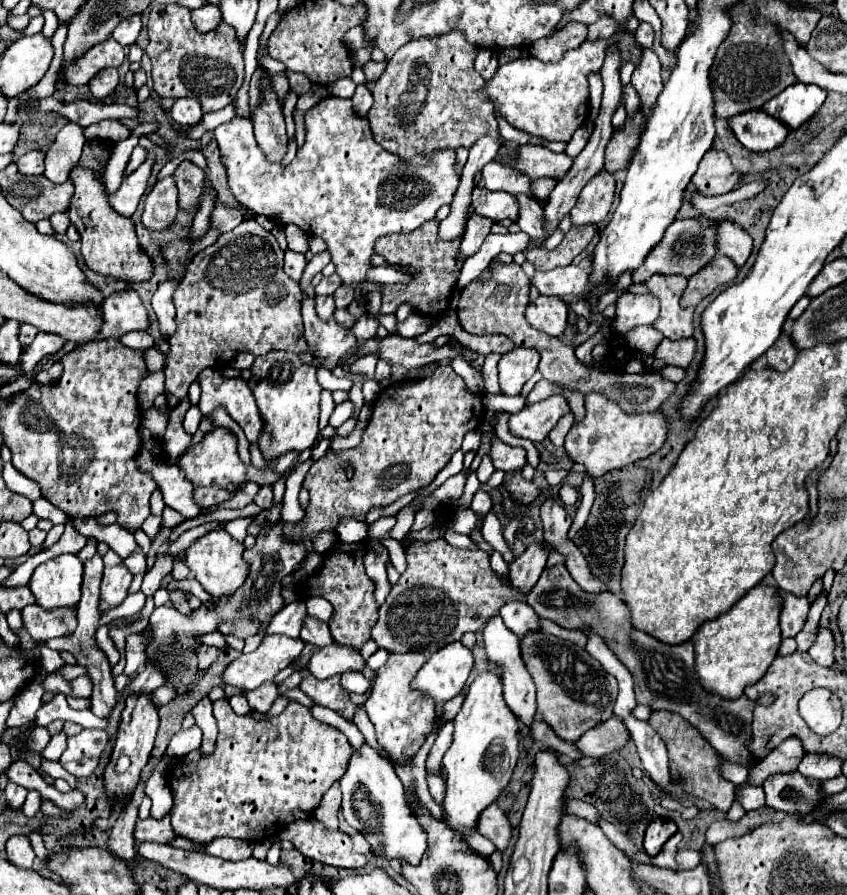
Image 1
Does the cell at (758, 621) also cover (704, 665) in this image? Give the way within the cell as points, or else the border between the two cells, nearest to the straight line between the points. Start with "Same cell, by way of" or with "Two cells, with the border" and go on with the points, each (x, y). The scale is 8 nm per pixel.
Same cell, by way of (734, 663)

